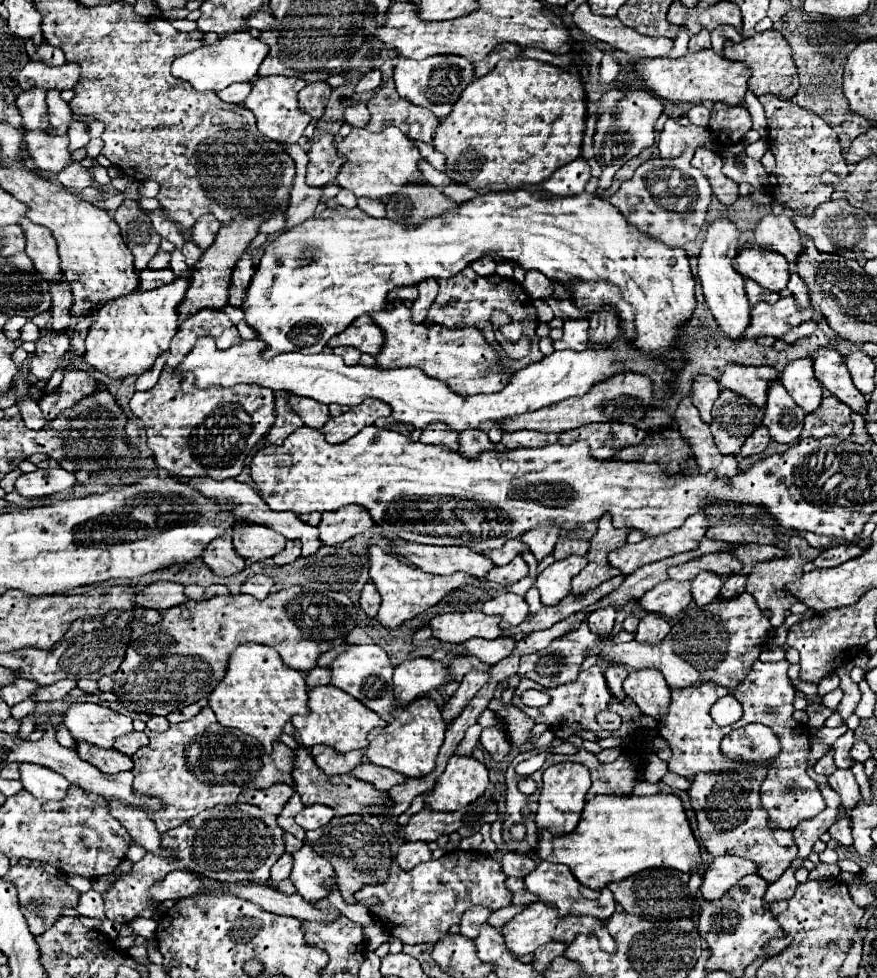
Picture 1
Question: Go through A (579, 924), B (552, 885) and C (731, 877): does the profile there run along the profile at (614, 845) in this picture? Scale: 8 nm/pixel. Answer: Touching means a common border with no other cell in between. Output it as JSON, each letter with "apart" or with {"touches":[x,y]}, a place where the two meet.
{"A":"apart","B":{"touches":[563,864]},"C":{"touches":[701,876]}}

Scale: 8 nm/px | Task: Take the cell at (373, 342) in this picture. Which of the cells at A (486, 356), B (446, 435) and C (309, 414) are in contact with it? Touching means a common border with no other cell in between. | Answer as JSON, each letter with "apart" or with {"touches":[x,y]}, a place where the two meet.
{"A":{"touches":[381,330]},"B":"apart","C":"apart"}

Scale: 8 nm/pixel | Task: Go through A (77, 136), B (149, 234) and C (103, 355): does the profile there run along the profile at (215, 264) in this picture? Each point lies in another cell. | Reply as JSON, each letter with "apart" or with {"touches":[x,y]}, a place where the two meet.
{"A":"apart","B":"apart","C":{"touches":[182,300]}}

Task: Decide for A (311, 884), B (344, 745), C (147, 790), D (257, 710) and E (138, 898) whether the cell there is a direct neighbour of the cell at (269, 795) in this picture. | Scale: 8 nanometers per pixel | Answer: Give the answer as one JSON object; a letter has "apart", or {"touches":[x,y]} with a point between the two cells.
{"A":"apart","B":"apart","C":{"touches":[263,788]},"D":"apart","E":{"touches":[258,806]}}

